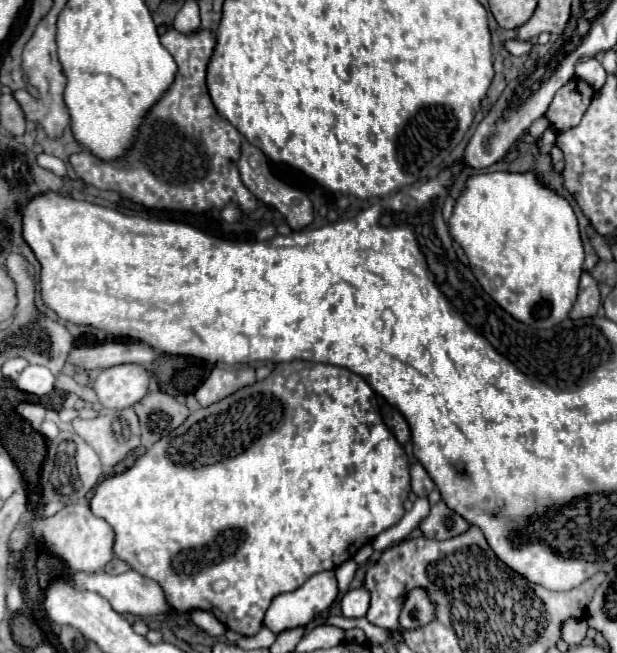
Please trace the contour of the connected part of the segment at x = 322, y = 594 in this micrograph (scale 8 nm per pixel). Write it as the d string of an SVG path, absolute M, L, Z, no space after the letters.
M334 570L318 572L312 578L308 578L298 590L276 596L264 616L264 626L268 630L272 630L274 634L280 634L288 628L296 628L296 626L308 626L316 616L320 616L324 610L330 608L330 604L336 600L336 596L338 596L338 582L334 576Z

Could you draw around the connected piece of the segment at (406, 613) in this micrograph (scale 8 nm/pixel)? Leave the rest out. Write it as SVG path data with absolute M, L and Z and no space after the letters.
M422 588L412 590L404 602L404 608L400 614L400 624L402 624L402 628L426 626L430 620L434 620L434 610L436 610L436 606L428 600L426 590L422 590Z

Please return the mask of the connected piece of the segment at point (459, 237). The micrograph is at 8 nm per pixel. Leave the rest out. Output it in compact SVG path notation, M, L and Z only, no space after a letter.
M532 170L472 174L464 184L462 194L456 198L448 230L452 240L464 250L470 270L484 292L488 292L516 320L534 328L552 328L568 316L576 302L584 264L578 220L570 202L542 184Z

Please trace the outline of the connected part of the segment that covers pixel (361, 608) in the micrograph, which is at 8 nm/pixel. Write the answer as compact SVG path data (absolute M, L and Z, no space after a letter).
M364 586L356 590L348 590L342 598L342 614L346 618L366 616L368 608L370 608L370 592Z

